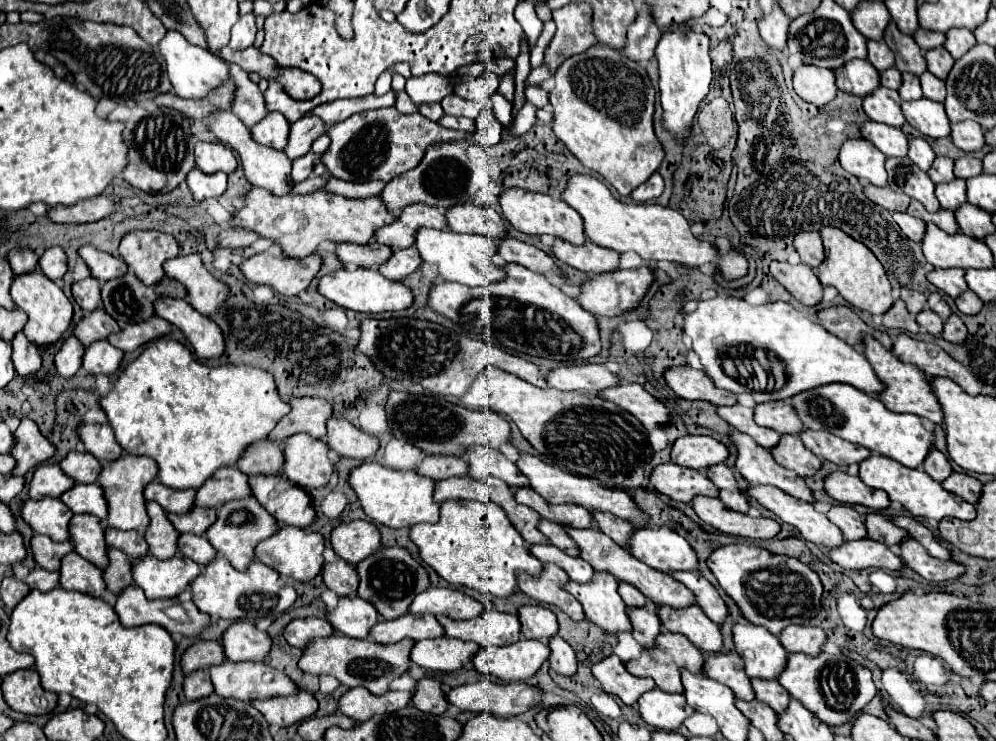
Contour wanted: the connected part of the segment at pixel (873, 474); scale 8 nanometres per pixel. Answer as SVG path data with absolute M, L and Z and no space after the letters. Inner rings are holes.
M868 456L866 460L860 462L860 480L870 486L870 488L880 488L884 490L890 500L900 502L912 516L922 516L922 518L934 518L934 520L942 520L944 516L952 516L952 518L960 518L960 520L972 520L976 518L976 510L972 504L968 504L966 500L962 500L960 496L944 490L940 486L940 482L932 480L922 468L904 468L900 462L892 460L892 458L884 458L884 456Z

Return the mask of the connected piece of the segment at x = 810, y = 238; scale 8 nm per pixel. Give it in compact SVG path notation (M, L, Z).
M798 232L794 236L794 248L800 254L800 260L812 268L816 268L824 260L822 240L818 232Z

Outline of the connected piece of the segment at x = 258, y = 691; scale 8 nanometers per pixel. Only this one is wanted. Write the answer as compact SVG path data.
M224 662L220 666L212 666L210 670L214 692L224 698L236 698L242 702L252 700L268 700L276 696L290 696L298 692L298 686L294 680L290 680L280 670L264 664L264 662Z

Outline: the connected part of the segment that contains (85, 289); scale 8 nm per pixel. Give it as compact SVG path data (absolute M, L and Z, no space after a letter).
M86 278L72 284L72 296L78 306L88 314L100 306L100 282L96 278Z

